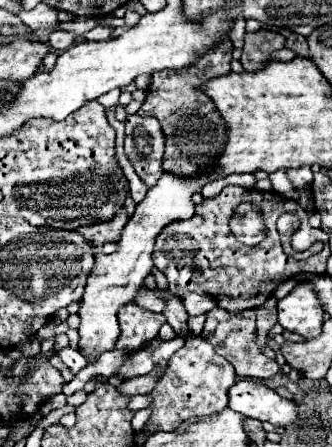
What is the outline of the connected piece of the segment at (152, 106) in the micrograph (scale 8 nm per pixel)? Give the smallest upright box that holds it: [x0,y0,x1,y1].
[138,37,232,177]

